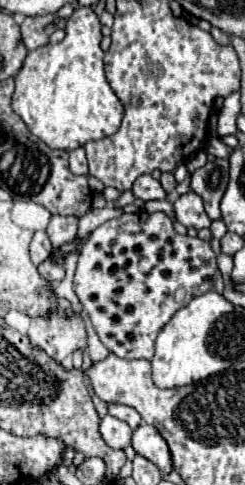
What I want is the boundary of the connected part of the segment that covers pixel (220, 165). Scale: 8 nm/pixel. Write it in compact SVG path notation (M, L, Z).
M211 159L205 167L193 171L191 189L203 199L209 219L221 219L219 203L227 189L229 163L227 159Z

